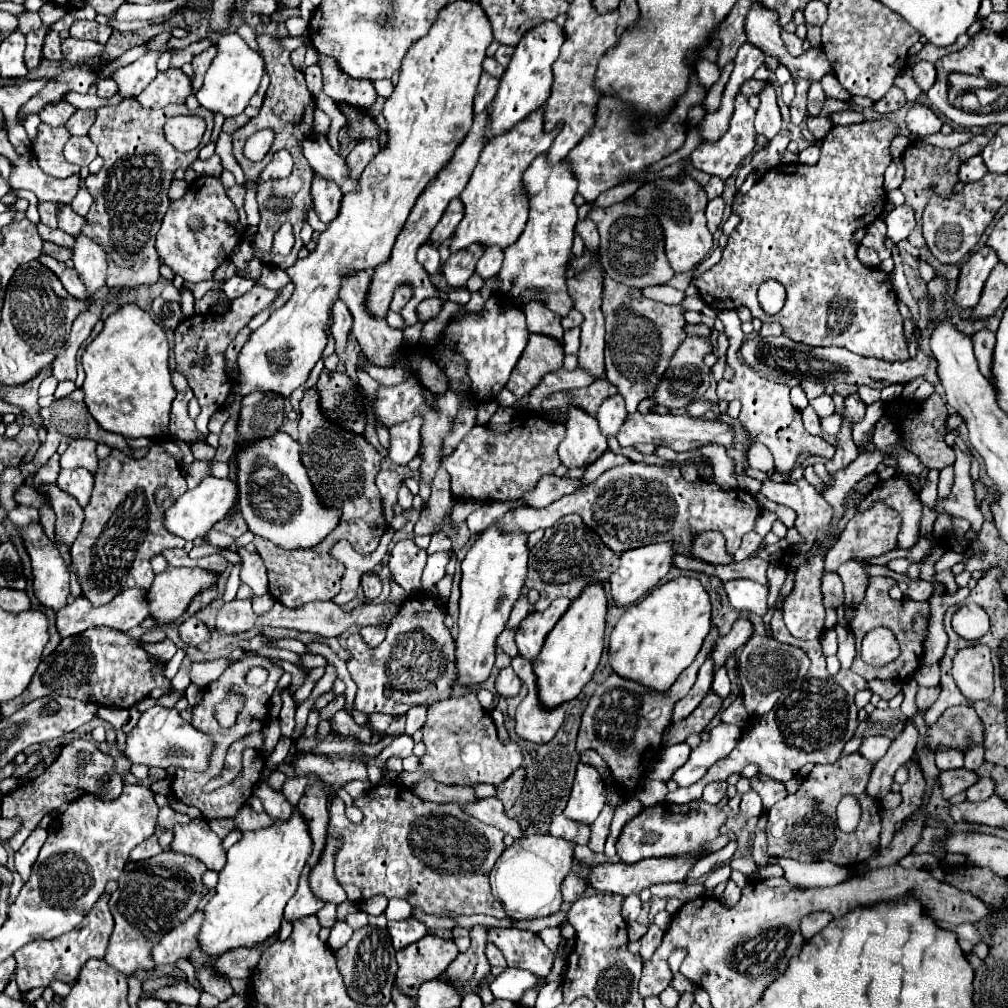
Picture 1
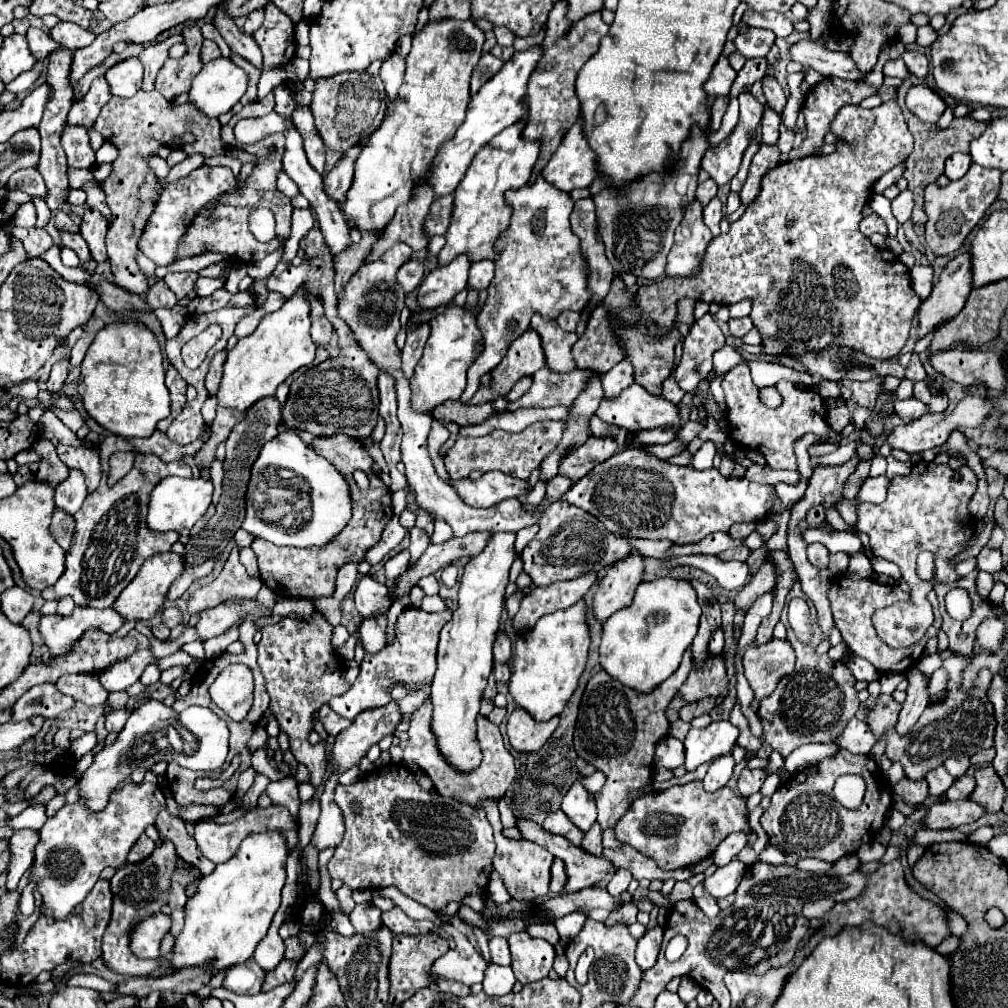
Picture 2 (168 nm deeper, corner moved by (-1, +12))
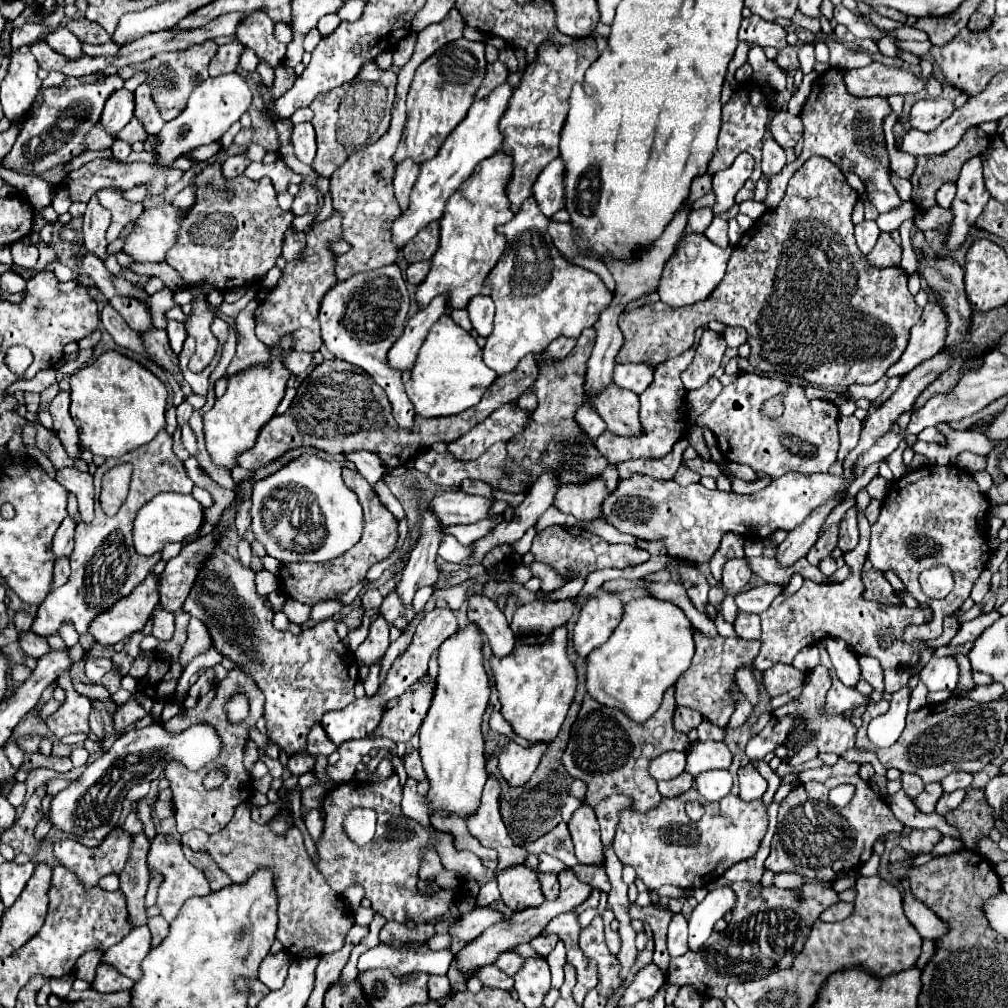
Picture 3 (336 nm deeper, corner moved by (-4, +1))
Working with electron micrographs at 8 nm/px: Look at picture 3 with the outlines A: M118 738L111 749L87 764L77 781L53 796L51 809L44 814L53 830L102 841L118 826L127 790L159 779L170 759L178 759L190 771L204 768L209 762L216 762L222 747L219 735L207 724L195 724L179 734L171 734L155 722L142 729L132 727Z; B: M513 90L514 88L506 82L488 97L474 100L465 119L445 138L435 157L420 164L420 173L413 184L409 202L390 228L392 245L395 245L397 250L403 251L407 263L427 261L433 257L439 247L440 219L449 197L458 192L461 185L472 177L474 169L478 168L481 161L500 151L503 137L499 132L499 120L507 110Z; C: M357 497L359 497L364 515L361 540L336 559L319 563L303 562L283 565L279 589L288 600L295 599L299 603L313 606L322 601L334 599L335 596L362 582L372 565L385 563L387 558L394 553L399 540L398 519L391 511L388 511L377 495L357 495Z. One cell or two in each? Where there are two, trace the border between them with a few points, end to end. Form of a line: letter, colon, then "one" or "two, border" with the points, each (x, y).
A: one
B: two, border (439, 220), (436, 219), (421, 228), (401, 249)
C: one

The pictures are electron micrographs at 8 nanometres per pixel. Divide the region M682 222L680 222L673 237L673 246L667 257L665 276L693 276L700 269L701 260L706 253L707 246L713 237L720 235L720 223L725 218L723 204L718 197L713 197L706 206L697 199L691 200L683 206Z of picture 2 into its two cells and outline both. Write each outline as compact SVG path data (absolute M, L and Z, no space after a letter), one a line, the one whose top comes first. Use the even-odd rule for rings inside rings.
M713 197L706 206L703 206L703 222L712 232L713 237L720 235L720 223L725 218L723 204L718 197Z
M697 199L683 206L682 222L680 222L673 237L673 246L667 257L665 276L693 276L700 269L701 260L707 246L713 240L712 232L703 222L703 205Z

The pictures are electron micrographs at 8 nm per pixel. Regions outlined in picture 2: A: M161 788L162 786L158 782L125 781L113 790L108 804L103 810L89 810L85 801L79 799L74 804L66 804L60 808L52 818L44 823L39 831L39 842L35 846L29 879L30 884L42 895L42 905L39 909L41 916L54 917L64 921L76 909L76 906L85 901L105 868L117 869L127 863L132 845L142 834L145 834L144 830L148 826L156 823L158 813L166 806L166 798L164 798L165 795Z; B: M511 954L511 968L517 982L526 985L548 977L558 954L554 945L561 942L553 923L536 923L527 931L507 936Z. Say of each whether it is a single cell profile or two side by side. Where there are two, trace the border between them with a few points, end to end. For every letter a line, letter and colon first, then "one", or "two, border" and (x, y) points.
A: one
B: two, border (526, 931), (535, 937), (543, 937), (553, 945)

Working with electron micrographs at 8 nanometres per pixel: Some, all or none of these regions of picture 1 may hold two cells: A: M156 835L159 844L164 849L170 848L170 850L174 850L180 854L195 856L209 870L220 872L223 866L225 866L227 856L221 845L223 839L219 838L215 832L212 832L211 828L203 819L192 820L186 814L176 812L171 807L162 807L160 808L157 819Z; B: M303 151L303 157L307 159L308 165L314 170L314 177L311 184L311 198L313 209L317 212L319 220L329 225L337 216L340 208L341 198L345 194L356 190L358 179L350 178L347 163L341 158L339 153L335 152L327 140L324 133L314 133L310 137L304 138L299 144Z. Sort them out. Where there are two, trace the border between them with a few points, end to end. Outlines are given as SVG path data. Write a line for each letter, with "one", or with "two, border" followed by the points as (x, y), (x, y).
A: two, border (191, 820), (185, 824), (177, 823), (173, 827), (173, 837), (169, 847)
B: two, border (314, 173), (329, 177), (338, 186), (343, 195)

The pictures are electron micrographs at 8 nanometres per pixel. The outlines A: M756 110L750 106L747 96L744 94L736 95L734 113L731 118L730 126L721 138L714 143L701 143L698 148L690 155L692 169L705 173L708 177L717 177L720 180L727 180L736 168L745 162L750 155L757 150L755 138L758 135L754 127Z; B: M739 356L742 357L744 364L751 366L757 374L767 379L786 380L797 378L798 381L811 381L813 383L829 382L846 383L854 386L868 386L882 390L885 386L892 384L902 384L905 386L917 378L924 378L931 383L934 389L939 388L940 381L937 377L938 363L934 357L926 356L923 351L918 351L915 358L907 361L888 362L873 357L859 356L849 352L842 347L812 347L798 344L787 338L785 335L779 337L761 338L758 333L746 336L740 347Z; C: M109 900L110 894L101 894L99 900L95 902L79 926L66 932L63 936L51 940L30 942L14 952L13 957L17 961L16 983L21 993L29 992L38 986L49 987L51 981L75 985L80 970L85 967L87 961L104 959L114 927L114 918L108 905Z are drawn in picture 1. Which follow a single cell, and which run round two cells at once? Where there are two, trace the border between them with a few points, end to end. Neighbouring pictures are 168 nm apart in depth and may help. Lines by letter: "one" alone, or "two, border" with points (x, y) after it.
A: one
B: one
C: one

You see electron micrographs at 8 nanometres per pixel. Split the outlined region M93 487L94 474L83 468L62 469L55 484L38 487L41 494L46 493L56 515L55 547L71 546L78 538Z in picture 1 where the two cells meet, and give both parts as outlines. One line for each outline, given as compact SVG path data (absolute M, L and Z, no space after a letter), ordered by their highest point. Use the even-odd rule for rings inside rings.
M83 468L62 469L57 477L57 486L69 494L85 509L94 487L94 474Z
M56 483L40 486L38 491L46 493L56 515L54 546L71 546L82 529L84 509L75 498L62 492Z

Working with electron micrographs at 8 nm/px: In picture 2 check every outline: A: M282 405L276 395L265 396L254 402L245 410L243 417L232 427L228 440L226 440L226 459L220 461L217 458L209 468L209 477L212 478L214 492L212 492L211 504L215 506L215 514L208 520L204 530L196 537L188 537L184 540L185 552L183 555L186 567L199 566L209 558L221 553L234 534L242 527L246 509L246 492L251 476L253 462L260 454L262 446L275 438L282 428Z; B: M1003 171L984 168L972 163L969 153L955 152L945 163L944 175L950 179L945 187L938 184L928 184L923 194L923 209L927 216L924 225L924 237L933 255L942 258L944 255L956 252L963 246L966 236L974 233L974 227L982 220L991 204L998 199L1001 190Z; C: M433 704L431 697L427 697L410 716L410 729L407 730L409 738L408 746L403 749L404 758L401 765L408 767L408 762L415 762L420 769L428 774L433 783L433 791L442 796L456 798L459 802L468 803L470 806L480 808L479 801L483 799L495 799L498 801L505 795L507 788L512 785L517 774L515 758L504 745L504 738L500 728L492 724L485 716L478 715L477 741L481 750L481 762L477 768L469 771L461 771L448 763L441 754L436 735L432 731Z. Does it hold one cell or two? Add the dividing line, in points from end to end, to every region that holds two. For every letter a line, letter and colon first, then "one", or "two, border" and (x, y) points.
A: two, border (223, 461), (223, 490), (215, 507)
B: two, border (973, 163), (962, 177), (951, 181)
C: one

